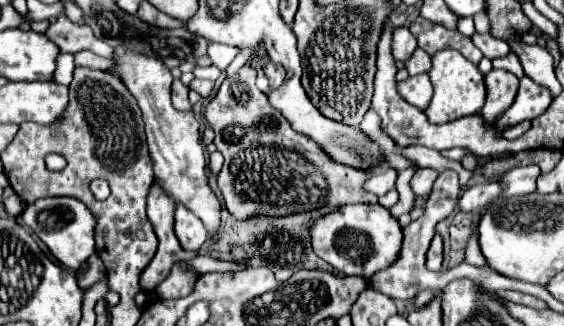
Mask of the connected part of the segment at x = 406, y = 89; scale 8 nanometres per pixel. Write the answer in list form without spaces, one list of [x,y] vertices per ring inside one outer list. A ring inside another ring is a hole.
[[[401,69],[397,73],[397,81],[403,81],[397,85],[399,93],[403,95],[403,99],[419,109],[427,109],[429,103],[431,103],[431,97],[433,97],[433,85],[429,81],[429,75],[423,73],[423,75],[415,75],[415,77],[409,77],[405,69]]]

